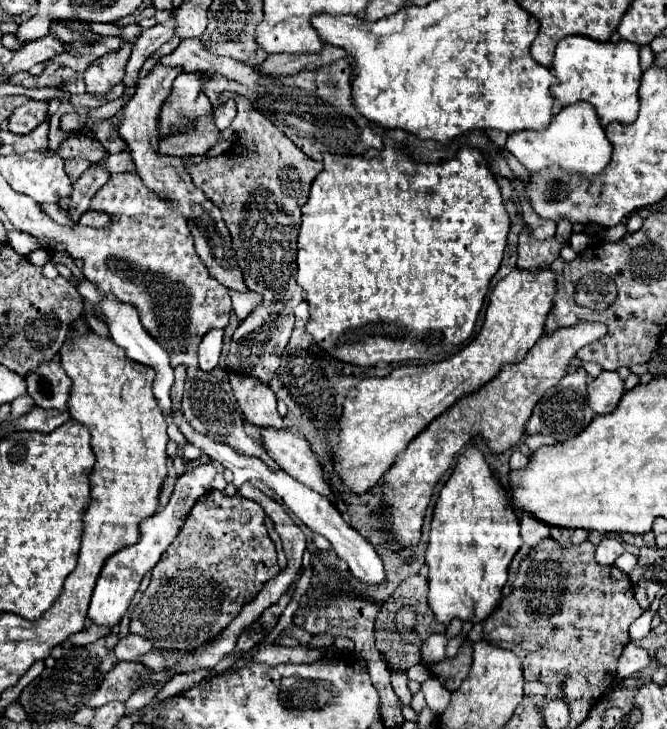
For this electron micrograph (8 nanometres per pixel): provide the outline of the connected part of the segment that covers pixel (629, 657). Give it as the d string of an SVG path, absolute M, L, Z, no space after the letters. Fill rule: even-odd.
M627 644L623 648L623 654L619 658L619 664L617 664L617 676L619 678L629 678L631 674L647 668L651 662L651 656L647 654L647 650L635 646L635 644Z

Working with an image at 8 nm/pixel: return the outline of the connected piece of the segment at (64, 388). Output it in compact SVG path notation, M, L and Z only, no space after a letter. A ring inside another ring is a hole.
M57 360L43 362L37 372L25 376L27 392L41 408L55 408L59 412L67 410L71 380Z

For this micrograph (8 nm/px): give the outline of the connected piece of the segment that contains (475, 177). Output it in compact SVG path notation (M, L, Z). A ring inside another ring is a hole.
M387 146L381 156L373 156L369 152L364 155L337 155L331 152L323 154L323 170L311 184L311 196L303 206L303 222L299 228L299 246L297 246L297 284L307 292L309 302L309 324L307 332L315 338L315 342L329 352L331 356L355 364L355 366L375 366L377 362L439 362L449 358L457 348L471 336L479 310L483 306L485 294L489 290L489 282L493 274L499 270L503 260L503 252L507 246L509 232L509 214L501 202L501 192L495 176L491 174L487 160L479 148L463 146L457 156L445 160L441 164L431 162L415 162L403 152L403 146Z

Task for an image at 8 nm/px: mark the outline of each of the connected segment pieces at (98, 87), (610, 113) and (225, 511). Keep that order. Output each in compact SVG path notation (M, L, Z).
M127 42L119 52L102 56L85 72L85 84L87 94L95 98L105 98L111 88L123 80L125 76L125 64L131 56L133 42Z
M565 36L557 44L555 60L551 66L559 84L551 88L551 94L563 104L589 102L597 116L599 124L605 128L611 122L631 124L639 112L637 90L641 84L639 68L639 46L631 42L597 42L587 36Z
M209 492L197 500L191 508L181 532L173 540L173 544L163 552L159 564L153 568L151 584L143 592L141 602L133 608L129 618L131 634L139 634L147 638L157 648L193 648L199 644L207 644L217 638L231 620L241 612L245 602L251 602L269 578L279 574L275 544L267 534L263 524L265 512L253 500L247 500L239 494L225 496L223 492Z

